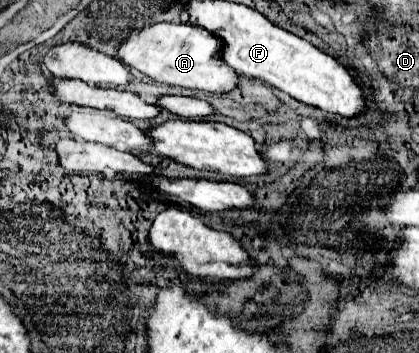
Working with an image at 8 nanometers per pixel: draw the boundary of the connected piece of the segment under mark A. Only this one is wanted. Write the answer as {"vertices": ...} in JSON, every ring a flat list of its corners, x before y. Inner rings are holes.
{"vertices":[[160,22,132,32,120,46,118,56,128,68,170,86,194,88,206,94,226,94,236,90,240,84,240,74,222,60,222,40,192,24]]}

